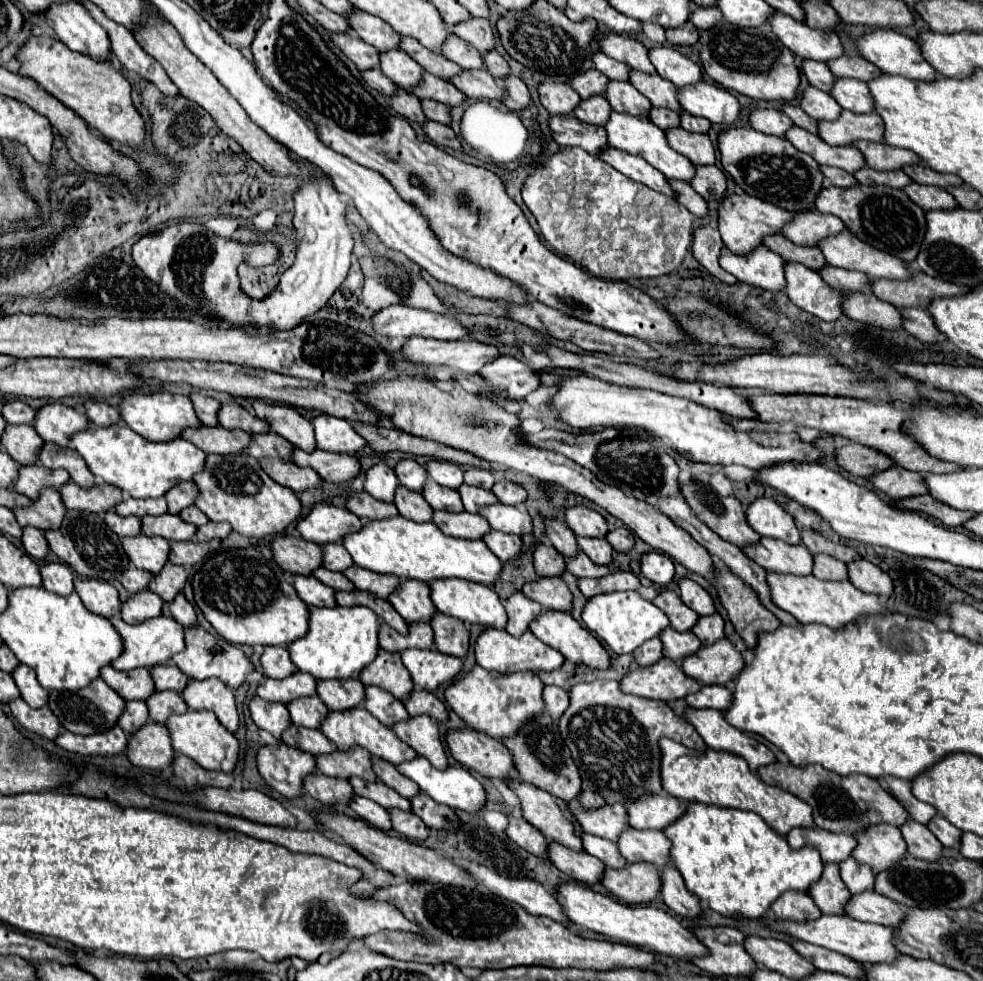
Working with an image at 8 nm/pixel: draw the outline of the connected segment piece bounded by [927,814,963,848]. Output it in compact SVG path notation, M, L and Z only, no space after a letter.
M937 814L927 828L937 836L937 840L945 846L945 848L955 848L963 836L963 832L959 828L955 828L951 822L947 822L941 814Z

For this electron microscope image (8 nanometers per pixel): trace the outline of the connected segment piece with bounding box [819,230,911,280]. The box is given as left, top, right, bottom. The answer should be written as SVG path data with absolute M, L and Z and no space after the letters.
M845 230L839 236L825 238L819 244L821 252L825 254L827 264L839 266L845 270L859 270L869 274L869 278L887 278L887 280L901 280L909 278L911 272L901 258L885 254L865 242L861 242L855 234Z

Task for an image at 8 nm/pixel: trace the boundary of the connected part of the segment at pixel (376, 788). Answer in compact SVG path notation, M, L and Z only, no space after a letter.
M351 778L349 782L351 782L357 796L369 798L369 800L381 804L385 810L391 810L391 808L399 808L403 812L411 810L411 802L407 798L399 796L395 790L391 790L383 782L365 782L361 778Z

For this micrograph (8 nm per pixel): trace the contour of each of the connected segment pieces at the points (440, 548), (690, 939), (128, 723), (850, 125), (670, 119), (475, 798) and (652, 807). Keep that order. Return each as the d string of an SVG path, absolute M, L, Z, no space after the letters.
M403 516L367 522L361 532L345 536L343 546L351 554L353 562L365 570L427 584L441 578L461 578L491 586L503 572L501 560L493 556L485 542L445 536L433 522L419 524Z
M569 882L565 886L559 886L557 890L561 894L561 904L565 914L577 924L587 930L593 930L597 934L603 934L611 938L613 942L629 944L641 950L649 950L663 956L675 956L679 960L695 960L707 956L707 946L699 942L699 938L685 926L681 926L679 920L675 920L665 910L653 908L653 906L627 906L621 902L611 900L609 896L603 896L589 886L581 886L577 882Z
M127 702L125 714L119 718L119 726L125 734L135 734L149 720L149 710L145 702Z
M841 112L841 118L835 122L819 122L819 136L831 146L851 146L857 140L885 142L883 140L883 120L879 114L855 114Z
M651 108L649 120L659 126L661 130L671 130L679 126L679 114L673 114L673 110L661 110L661 108Z
M417 756L413 762L403 762L403 766L397 766L397 770L403 776L417 782L419 788L439 804L445 804L445 806L451 806L451 808L457 808L457 810L465 810L465 812L471 812L471 814L485 808L485 802L487 802L485 788L479 784L479 780L471 772L467 772L461 766L449 766L447 770L437 770L437 768L431 766L431 762L427 758Z
M653 794L653 798L641 798L633 802L627 808L627 814L629 824L637 830L665 830L669 824L679 820L685 810L687 802L673 796Z

